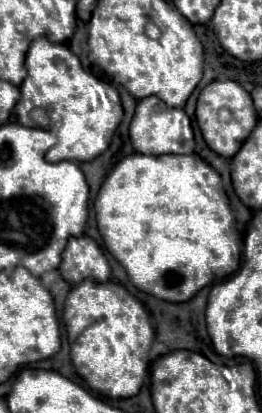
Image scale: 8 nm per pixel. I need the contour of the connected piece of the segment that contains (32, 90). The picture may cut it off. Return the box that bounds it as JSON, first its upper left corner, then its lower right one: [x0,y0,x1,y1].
[16,38,124,162]

